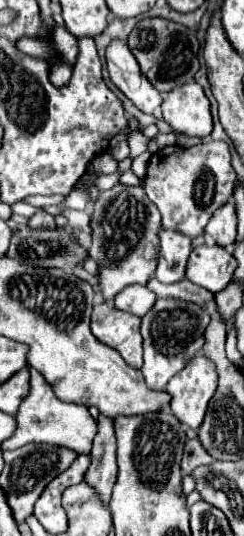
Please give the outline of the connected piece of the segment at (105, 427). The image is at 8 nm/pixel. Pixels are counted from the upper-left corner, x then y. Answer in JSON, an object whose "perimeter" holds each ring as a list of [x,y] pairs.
{"perimeter":[[[100,415],[98,433],[92,445],[92,465],[86,473],[86,483],[98,493],[102,505],[110,503],[112,487],[116,483],[116,437],[112,433],[112,419]]]}

